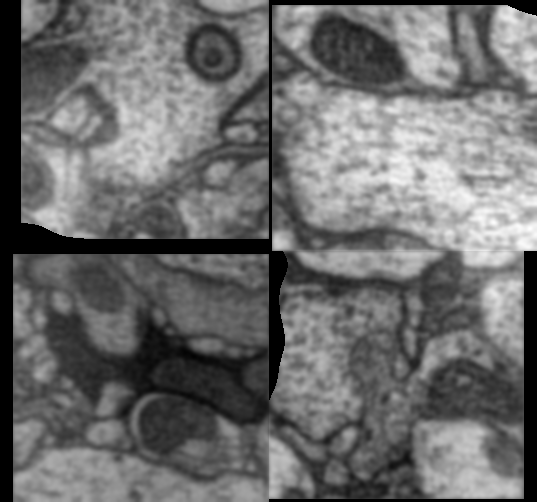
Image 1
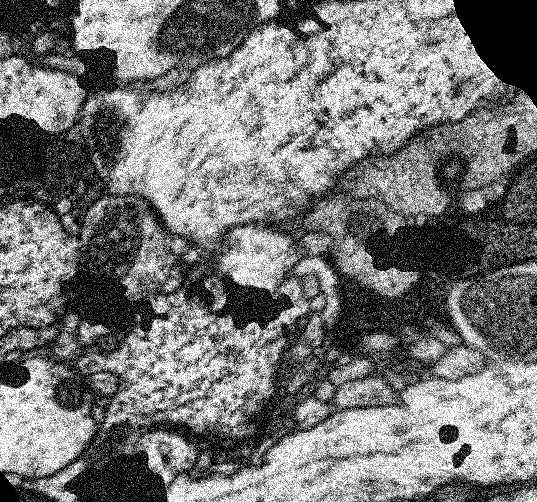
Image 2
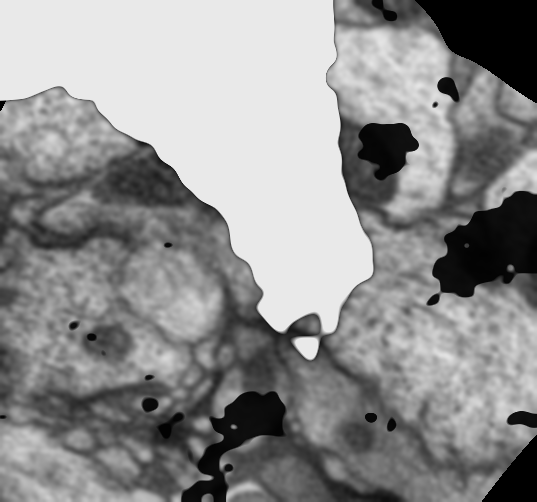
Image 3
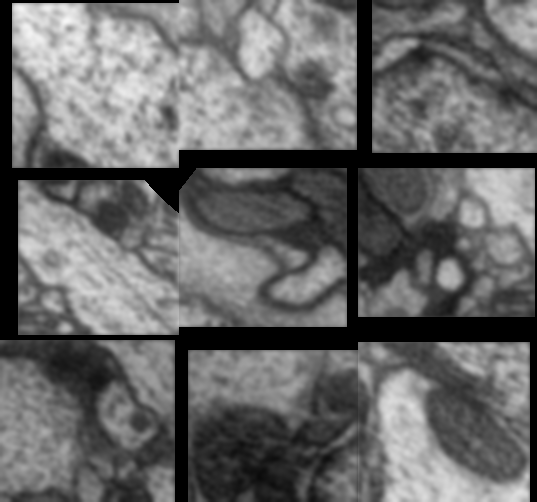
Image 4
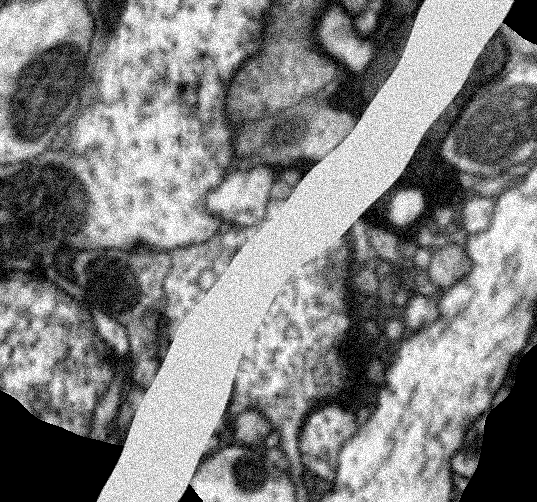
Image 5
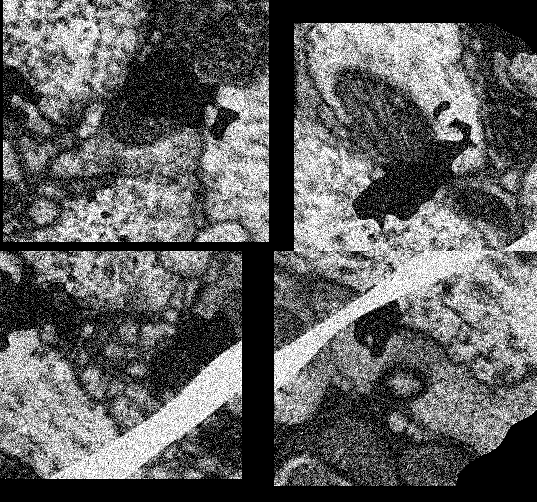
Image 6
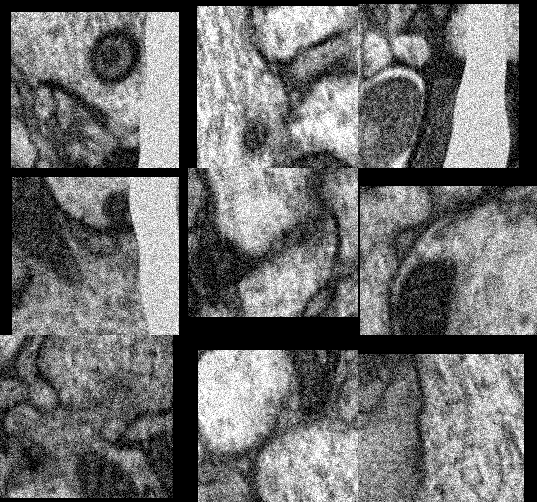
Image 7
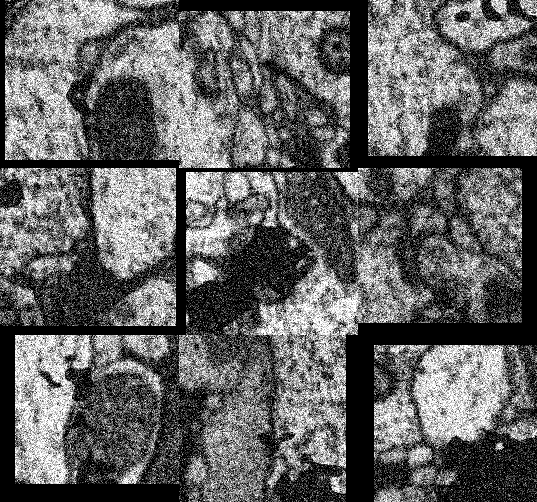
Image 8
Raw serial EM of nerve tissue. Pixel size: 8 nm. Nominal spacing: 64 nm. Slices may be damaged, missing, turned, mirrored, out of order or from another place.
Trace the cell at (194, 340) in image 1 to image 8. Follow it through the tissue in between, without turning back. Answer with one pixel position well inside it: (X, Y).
(196, 472)

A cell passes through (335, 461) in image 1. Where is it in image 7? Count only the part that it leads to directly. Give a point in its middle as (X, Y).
(9, 392)

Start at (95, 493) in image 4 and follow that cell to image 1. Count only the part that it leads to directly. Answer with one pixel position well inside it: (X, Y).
(72, 14)

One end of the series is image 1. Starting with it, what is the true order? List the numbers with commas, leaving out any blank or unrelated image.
1, 7, 8, 3, 2, 6, 5, 4

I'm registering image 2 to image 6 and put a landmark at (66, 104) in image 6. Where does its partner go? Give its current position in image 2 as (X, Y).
(51, 306)

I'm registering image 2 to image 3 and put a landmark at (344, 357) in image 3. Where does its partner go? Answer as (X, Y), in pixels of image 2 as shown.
(389, 145)

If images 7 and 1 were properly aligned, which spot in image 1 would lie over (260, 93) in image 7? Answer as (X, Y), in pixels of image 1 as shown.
(490, 111)

